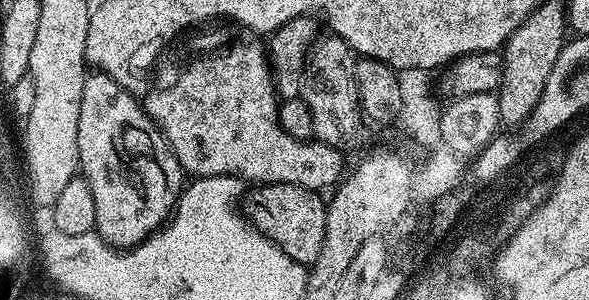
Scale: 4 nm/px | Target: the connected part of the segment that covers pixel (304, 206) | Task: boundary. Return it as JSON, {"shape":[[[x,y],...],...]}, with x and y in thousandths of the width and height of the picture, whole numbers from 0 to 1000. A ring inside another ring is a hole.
{"shape":[[[453,607],[430,630],[433,637],[426,650],[423,640],[414,663],[424,740],[438,767],[452,773],[458,800],[479,823],[504,877],[533,877],[537,857],[543,857],[543,830],[550,817],[555,667],[545,663],[548,653],[538,633],[513,627],[506,613]]]}

